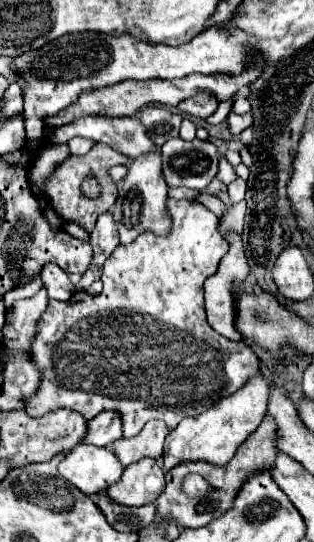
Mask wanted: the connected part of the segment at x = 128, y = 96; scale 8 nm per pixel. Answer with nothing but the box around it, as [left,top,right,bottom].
[44,69,262,131]

